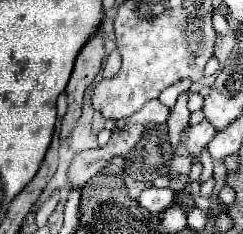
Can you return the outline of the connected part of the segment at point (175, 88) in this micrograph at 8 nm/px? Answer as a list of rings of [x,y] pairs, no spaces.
[[[187,79],[178,81],[161,92],[159,100],[169,108],[172,108],[180,94],[188,91],[191,86],[191,82]]]

